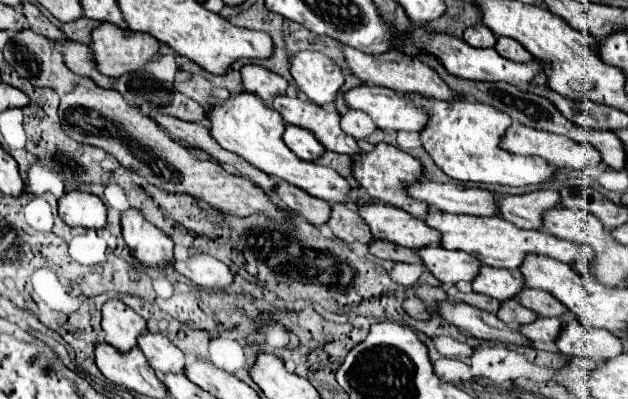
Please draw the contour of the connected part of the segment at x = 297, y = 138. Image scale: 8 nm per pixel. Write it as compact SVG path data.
M286 125L284 131L284 143L304 161L316 161L320 155L324 155L324 147L320 141L306 129L300 129L296 125Z

